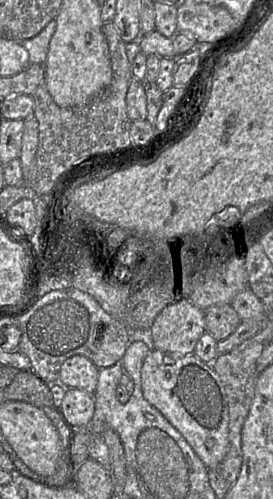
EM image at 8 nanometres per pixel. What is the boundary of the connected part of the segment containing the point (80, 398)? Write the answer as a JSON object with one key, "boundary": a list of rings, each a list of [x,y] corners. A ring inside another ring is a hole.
{"boundary":[[[69,388],[60,408],[72,425],[80,428],[88,427],[95,412],[94,396],[80,389]]]}

